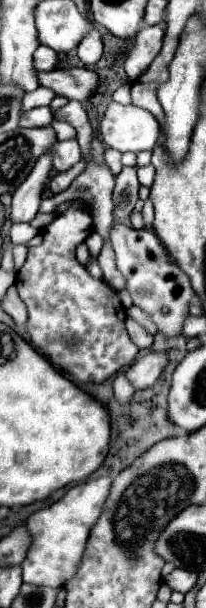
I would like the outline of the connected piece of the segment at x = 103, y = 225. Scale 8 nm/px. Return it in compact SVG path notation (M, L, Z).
M88 161L86 169L72 181L72 185L58 195L40 201L40 213L52 213L62 203L72 199L86 199L94 205L94 231L102 235L104 241L110 241L110 231L114 217L110 215L110 195L114 187L114 175L104 161Z

